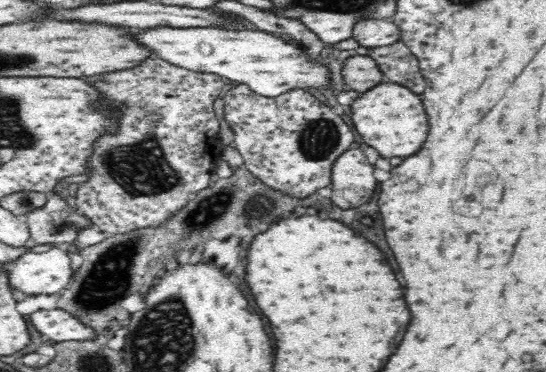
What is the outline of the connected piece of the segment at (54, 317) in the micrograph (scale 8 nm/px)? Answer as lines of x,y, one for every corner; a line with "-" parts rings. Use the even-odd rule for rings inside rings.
61,308
39,310
29,313
29,323
35,327
43,339
54,343
81,342
95,339
95,330
79,322
75,316

